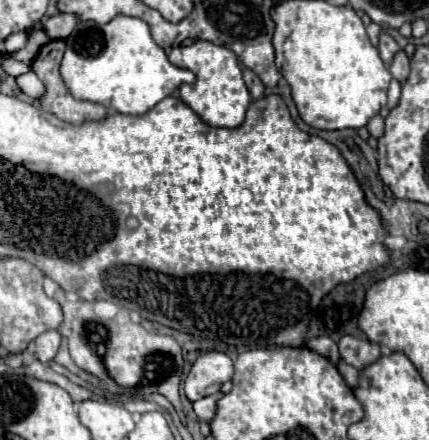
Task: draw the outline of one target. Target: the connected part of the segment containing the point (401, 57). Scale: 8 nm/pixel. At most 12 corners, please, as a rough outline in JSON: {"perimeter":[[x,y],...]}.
{"perimeter":[[401,50],[389,64],[389,72],[401,84],[409,78],[411,64]]}

